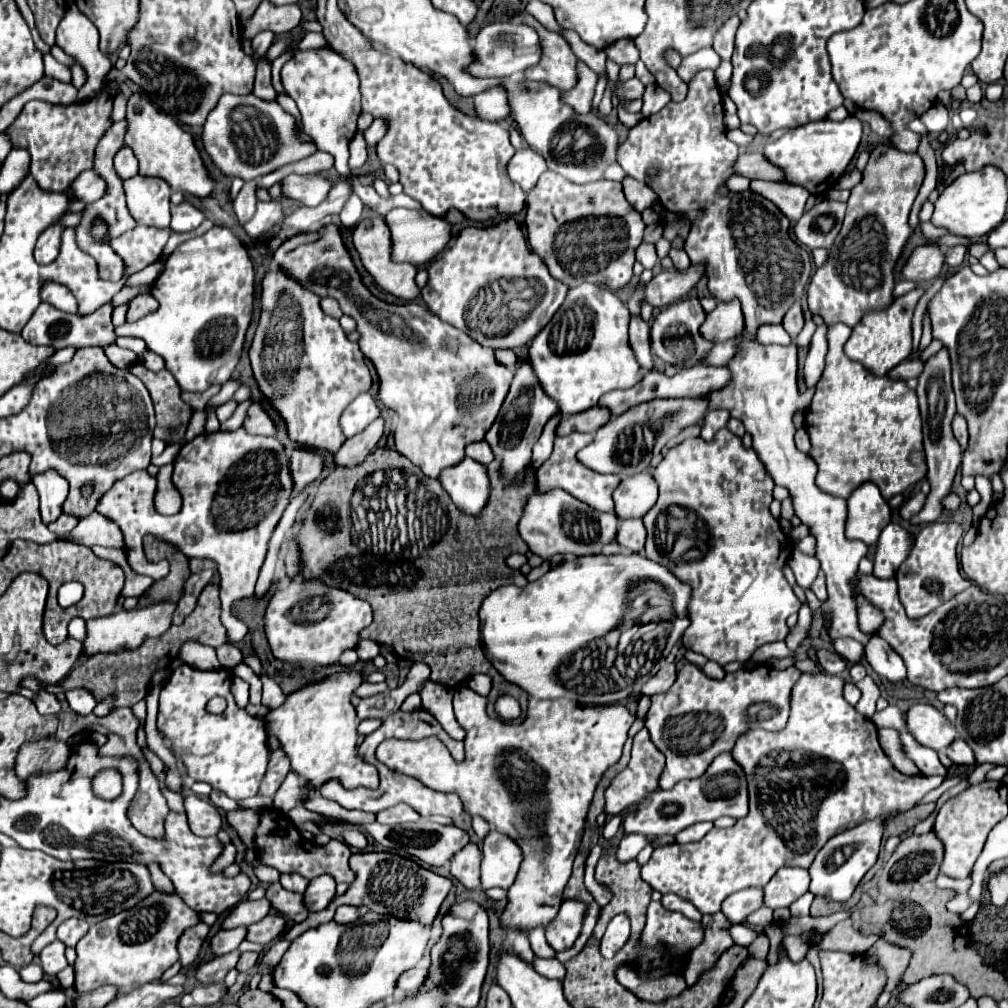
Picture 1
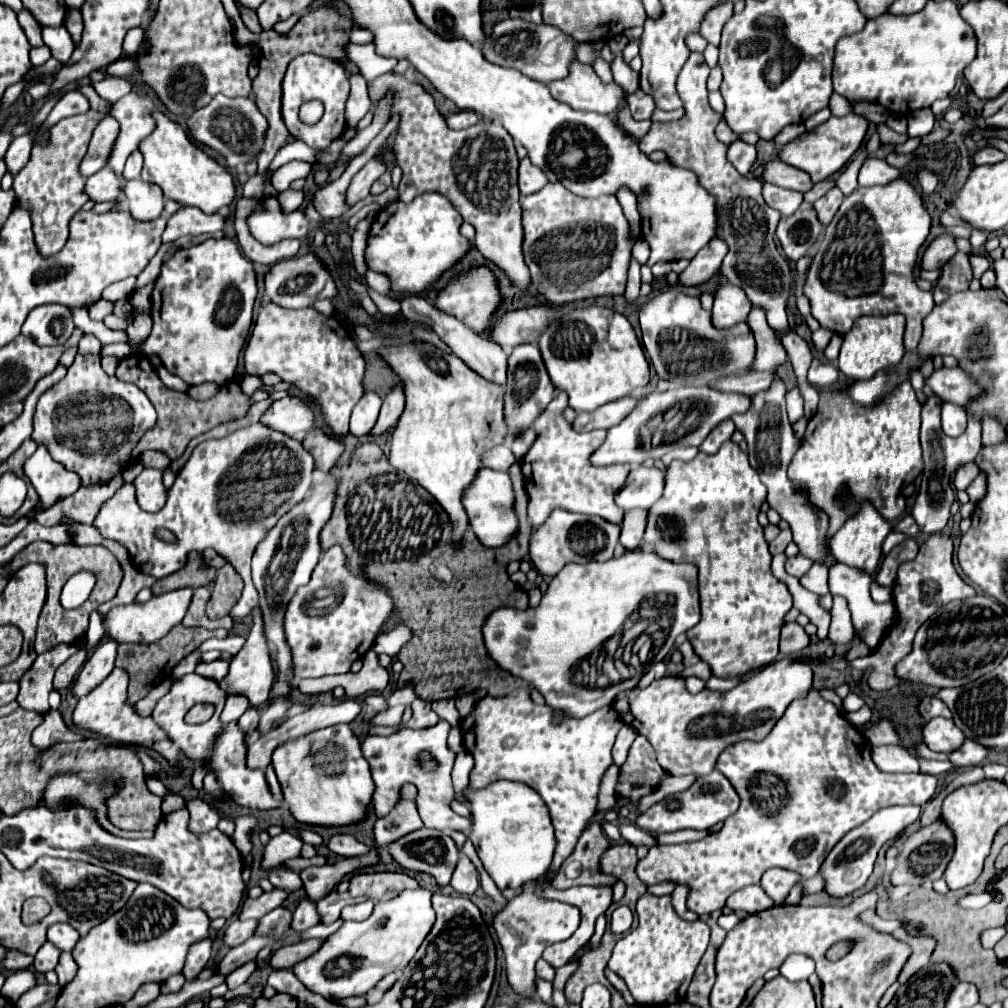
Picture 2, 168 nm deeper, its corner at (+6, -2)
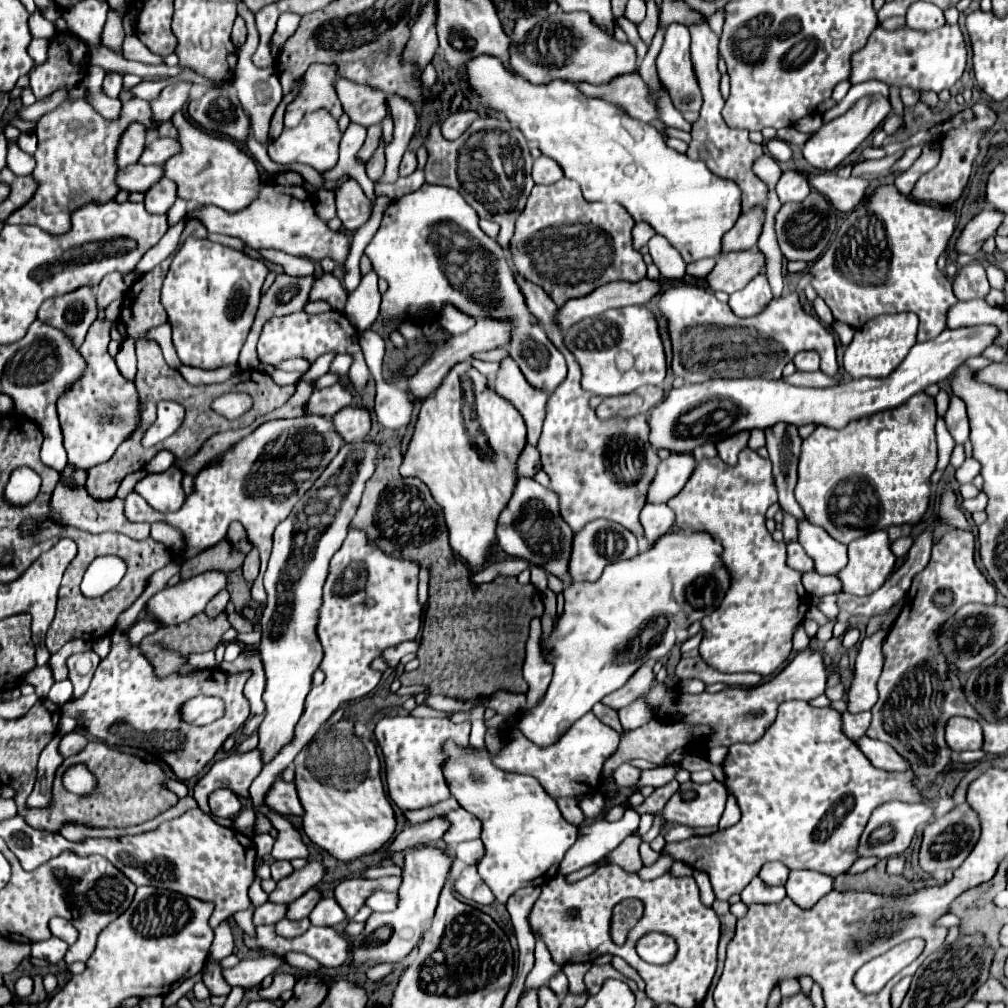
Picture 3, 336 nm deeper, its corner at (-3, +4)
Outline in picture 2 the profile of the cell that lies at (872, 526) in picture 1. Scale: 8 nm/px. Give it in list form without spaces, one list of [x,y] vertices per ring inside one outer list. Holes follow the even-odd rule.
[[[863,501],[861,509],[855,515],[851,515],[841,525],[841,529],[831,537],[829,547],[831,547],[831,551],[833,551],[833,555],[837,557],[839,563],[845,563],[845,565],[851,565],[851,567],[859,567],[859,569],[865,569],[867,573],[873,573],[879,567],[881,543],[883,543],[883,539],[887,537],[889,531],[891,531],[889,521],[885,521],[869,501]]]

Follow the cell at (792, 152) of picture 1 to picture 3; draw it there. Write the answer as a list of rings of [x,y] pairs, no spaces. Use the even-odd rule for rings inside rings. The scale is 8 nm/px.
[[[872,95],[872,97],[862,97],[854,103],[852,109],[848,109],[848,113],[844,113],[842,117],[822,125],[802,147],[804,159],[820,171],[832,171],[834,167],[838,167],[890,113],[890,101],[882,95]]]

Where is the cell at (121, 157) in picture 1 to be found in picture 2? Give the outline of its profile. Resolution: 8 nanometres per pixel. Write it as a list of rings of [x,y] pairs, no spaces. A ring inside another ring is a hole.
[[[133,151],[133,153],[127,157],[123,177],[125,177],[125,179],[137,179],[139,173],[141,173],[141,167],[143,167],[143,157],[141,157],[139,151]]]

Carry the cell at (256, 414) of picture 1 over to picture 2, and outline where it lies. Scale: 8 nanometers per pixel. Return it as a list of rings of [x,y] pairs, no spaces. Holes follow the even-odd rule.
[[[285,397],[275,401],[263,415],[261,423],[269,429],[277,429],[289,437],[303,435],[311,429],[315,419],[313,407],[305,397]]]

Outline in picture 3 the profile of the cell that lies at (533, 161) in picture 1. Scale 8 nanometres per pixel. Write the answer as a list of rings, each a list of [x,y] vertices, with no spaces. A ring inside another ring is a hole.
[[[542,155],[542,157],[538,157],[534,161],[534,169],[532,169],[534,183],[542,183],[542,185],[556,183],[562,177],[564,177],[564,171],[562,171],[562,167],[554,159],[548,159],[548,157]]]

